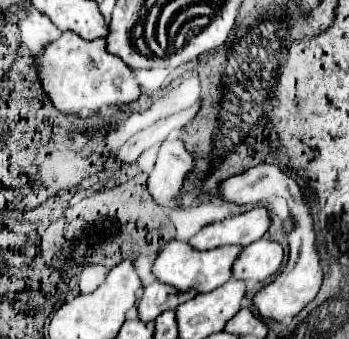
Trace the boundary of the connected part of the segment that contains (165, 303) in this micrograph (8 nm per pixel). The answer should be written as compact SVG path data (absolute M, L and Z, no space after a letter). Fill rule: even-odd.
M154 281L152 285L144 287L144 295L138 303L138 313L140 313L142 321L154 321L166 309L176 309L178 305L192 299L194 295L198 295L198 291L190 291L190 293L178 291L166 283Z

